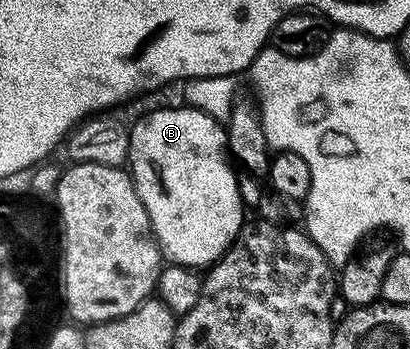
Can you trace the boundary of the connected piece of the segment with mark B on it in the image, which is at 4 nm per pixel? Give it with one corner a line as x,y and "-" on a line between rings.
192,107
157,109
141,117
128,130
128,172
133,186
143,203
157,238
158,246
174,265
190,267
212,266
237,238
237,232
246,224
246,206
241,203
239,187
235,183
232,164
227,160
227,138
222,122

